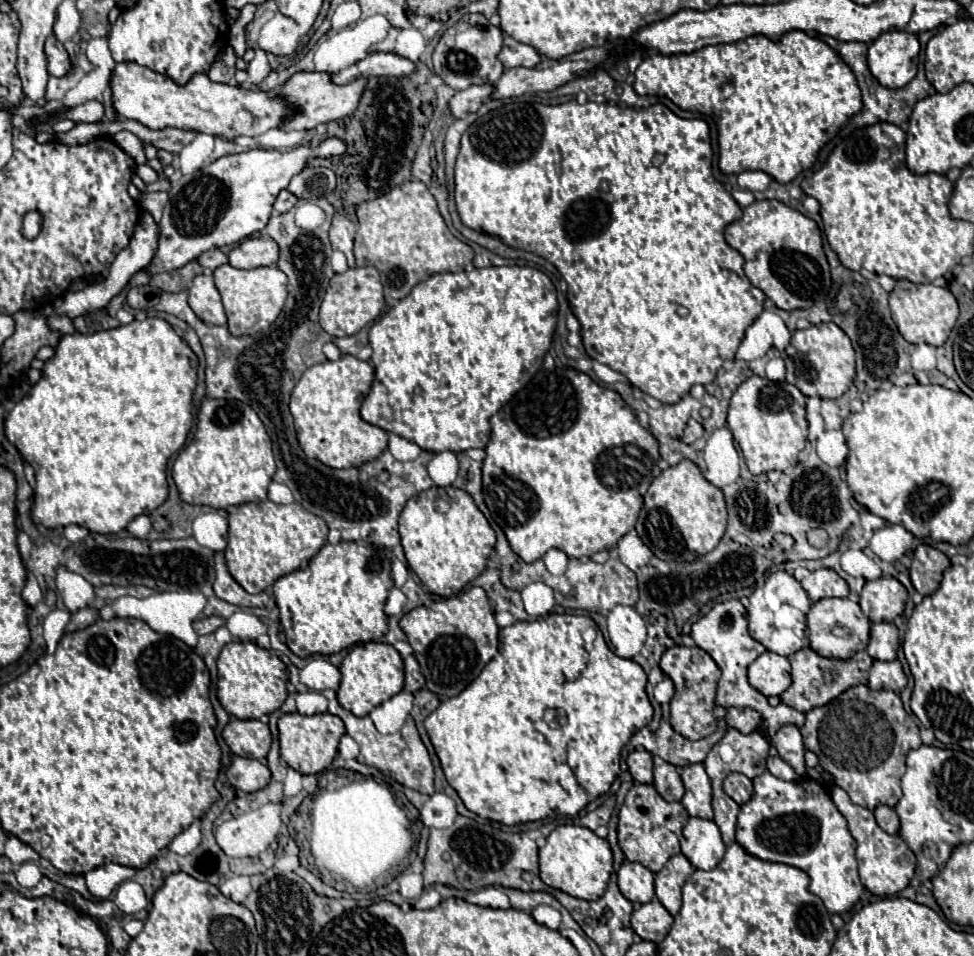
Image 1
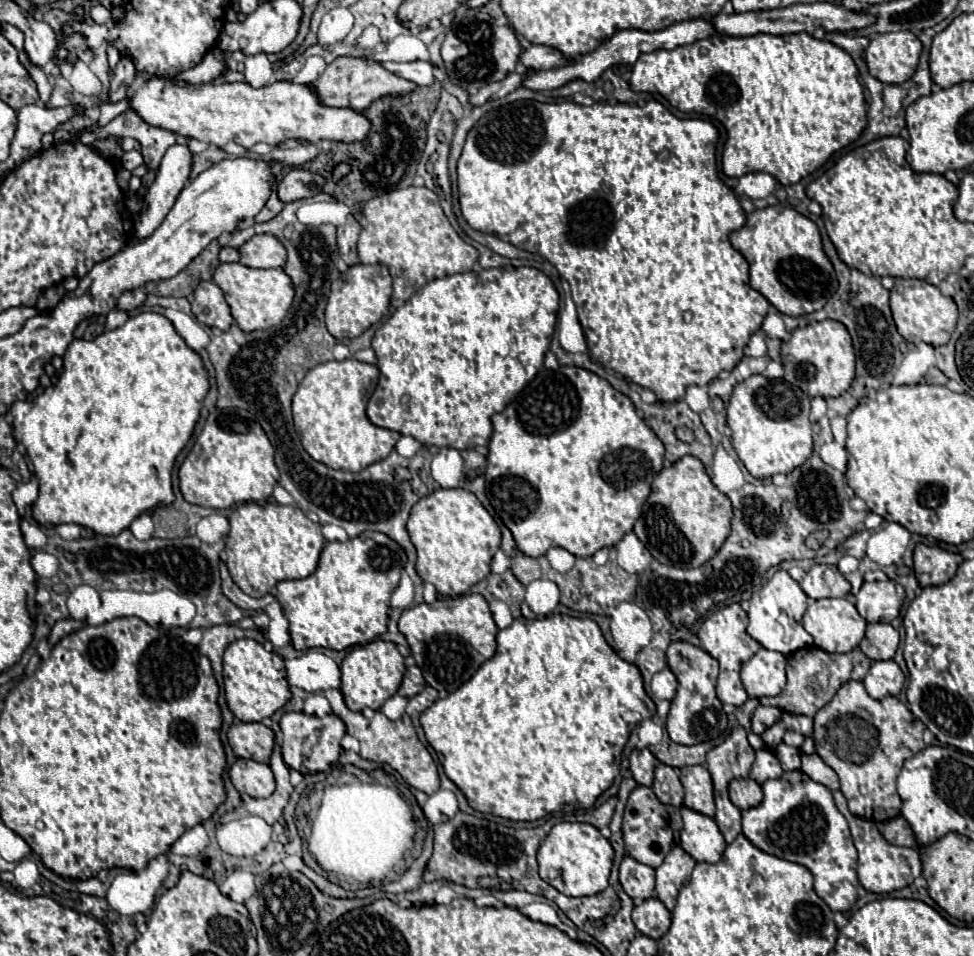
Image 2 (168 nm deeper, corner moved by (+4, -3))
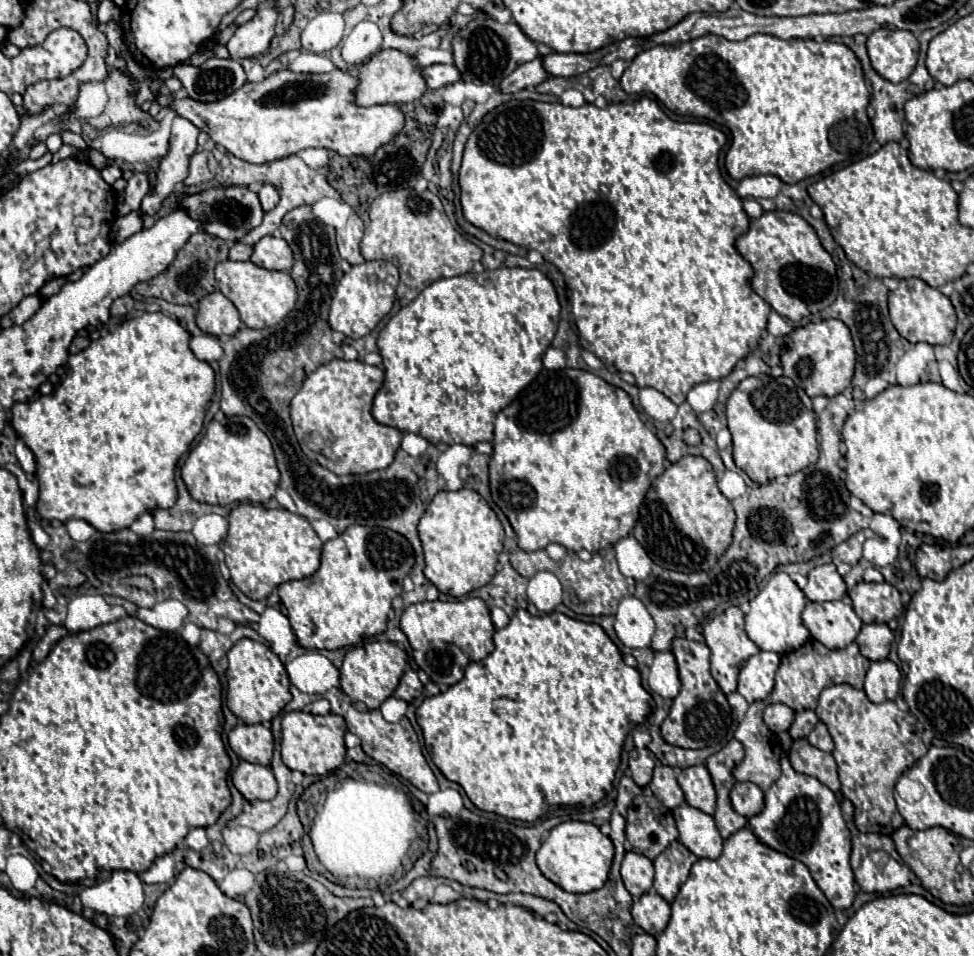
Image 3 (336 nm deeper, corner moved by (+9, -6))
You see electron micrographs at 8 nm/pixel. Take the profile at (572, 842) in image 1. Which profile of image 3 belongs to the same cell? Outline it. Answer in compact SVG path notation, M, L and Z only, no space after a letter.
M568 820L558 824L550 830L548 838L542 842L540 850L536 852L536 864L540 872L570 894L584 894L594 892L604 886L608 878L608 870L612 866L614 846L608 836L604 836L598 826L578 820Z

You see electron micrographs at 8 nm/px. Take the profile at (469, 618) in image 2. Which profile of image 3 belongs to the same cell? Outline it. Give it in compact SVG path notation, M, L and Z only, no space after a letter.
M480 598L412 604L400 618L400 630L408 636L414 650L414 662L436 686L458 684L464 678L464 670L470 662L480 662L494 650L494 624L490 620L490 610Z

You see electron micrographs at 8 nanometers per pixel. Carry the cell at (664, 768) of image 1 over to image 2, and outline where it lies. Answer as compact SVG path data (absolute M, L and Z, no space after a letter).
M659 763L655 769L655 779L653 779L653 791L657 799L665 805L683 805L683 785L677 777L677 771L669 765Z

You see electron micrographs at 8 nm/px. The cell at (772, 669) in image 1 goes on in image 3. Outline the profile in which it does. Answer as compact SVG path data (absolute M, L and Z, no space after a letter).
M758 652L744 664L738 676L738 692L746 698L748 704L766 700L772 694L778 666L780 654L776 652Z

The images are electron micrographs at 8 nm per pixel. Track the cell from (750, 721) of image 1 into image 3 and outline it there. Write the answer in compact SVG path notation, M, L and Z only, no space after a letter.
M768 704L764 710L764 724L774 732L780 734L790 728L794 720L794 710L790 710L784 704Z

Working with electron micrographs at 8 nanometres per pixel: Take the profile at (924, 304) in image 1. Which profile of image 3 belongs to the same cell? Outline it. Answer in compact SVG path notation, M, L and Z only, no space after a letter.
M920 278L900 280L900 286L888 294L888 310L890 320L898 334L908 342L926 342L926 344L950 344L956 328L956 312L950 300L940 294L936 288L930 288Z

